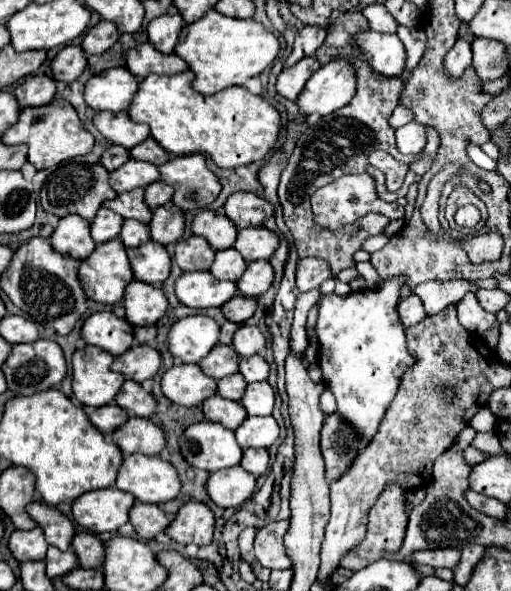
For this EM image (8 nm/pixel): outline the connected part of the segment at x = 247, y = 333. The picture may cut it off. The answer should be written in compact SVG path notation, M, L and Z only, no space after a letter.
M241 325L239 331L233 337L233 349L241 357L257 355L265 345L267 345L267 341L265 341L263 333L257 327L253 327L253 325Z

